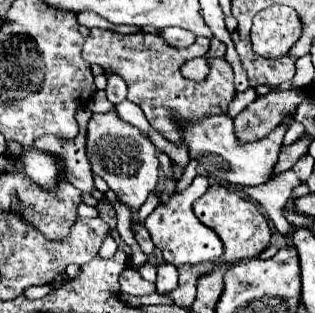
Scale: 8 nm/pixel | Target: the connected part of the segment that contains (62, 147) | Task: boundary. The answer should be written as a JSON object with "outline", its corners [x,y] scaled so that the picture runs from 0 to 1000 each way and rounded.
{"outline":[[[254,342],[241,355],[241,380],[254,399],[254,425],[235,444],[140,431],[108,457],[108,476],[184,495],[203,521],[210,572],[260,617],[292,617],[305,604],[298,553],[273,508],[273,431],[279,431],[279,387],[292,380],[292,355],[273,342]]]}

